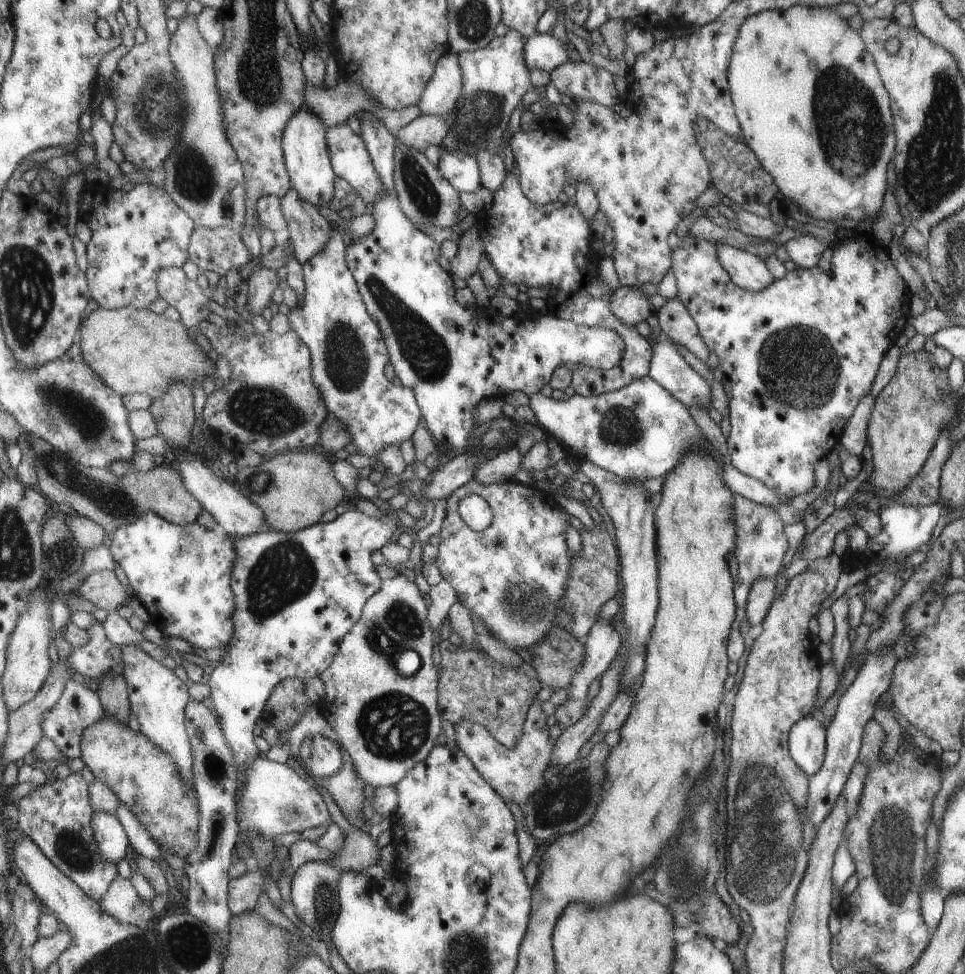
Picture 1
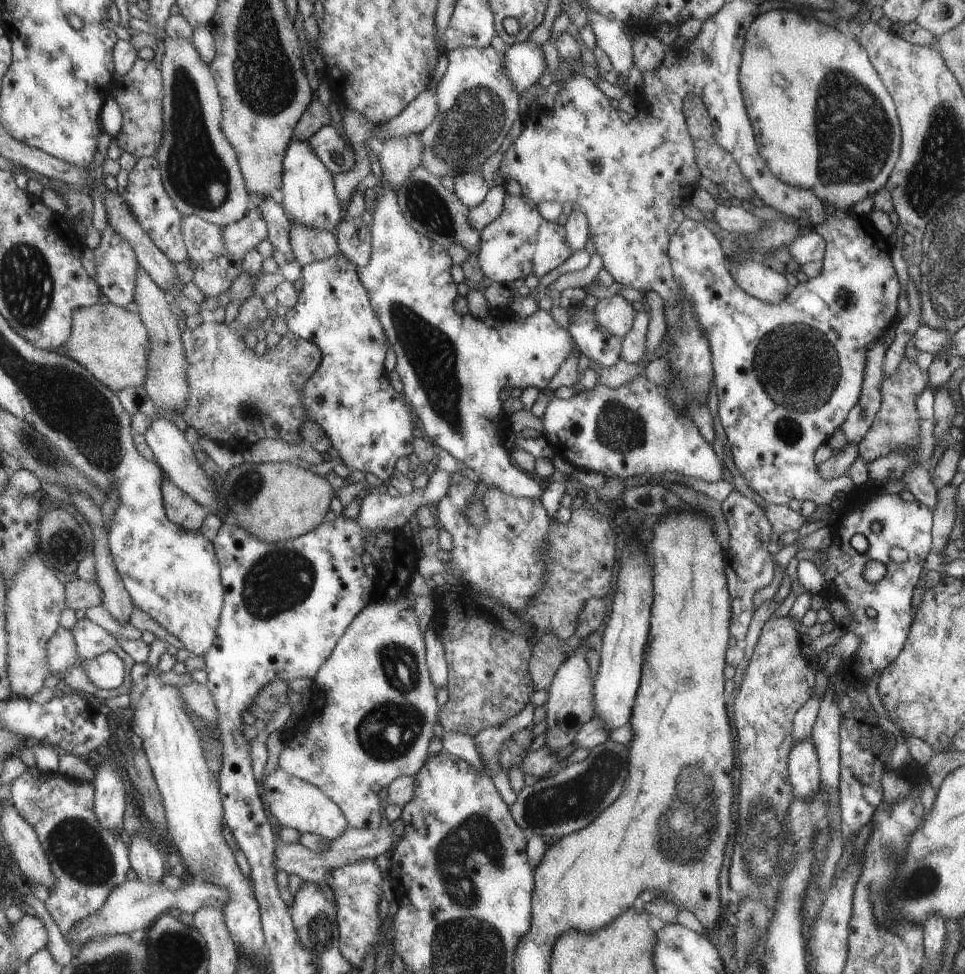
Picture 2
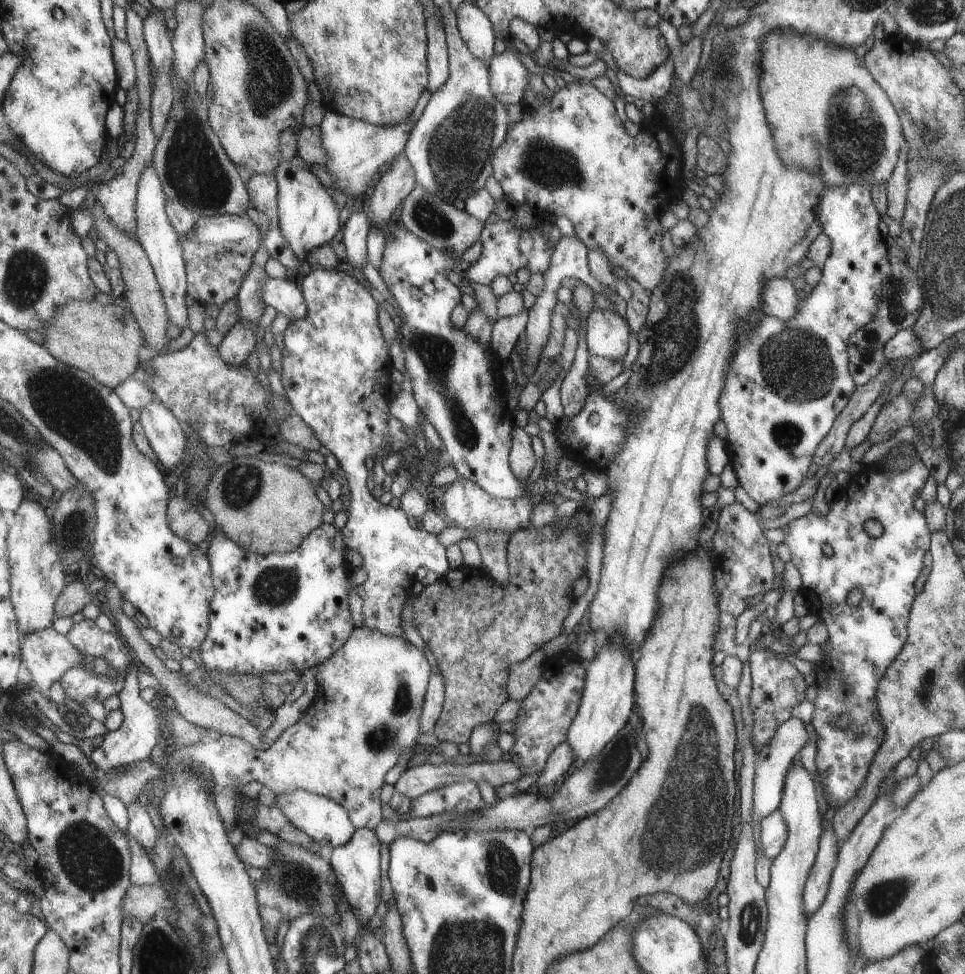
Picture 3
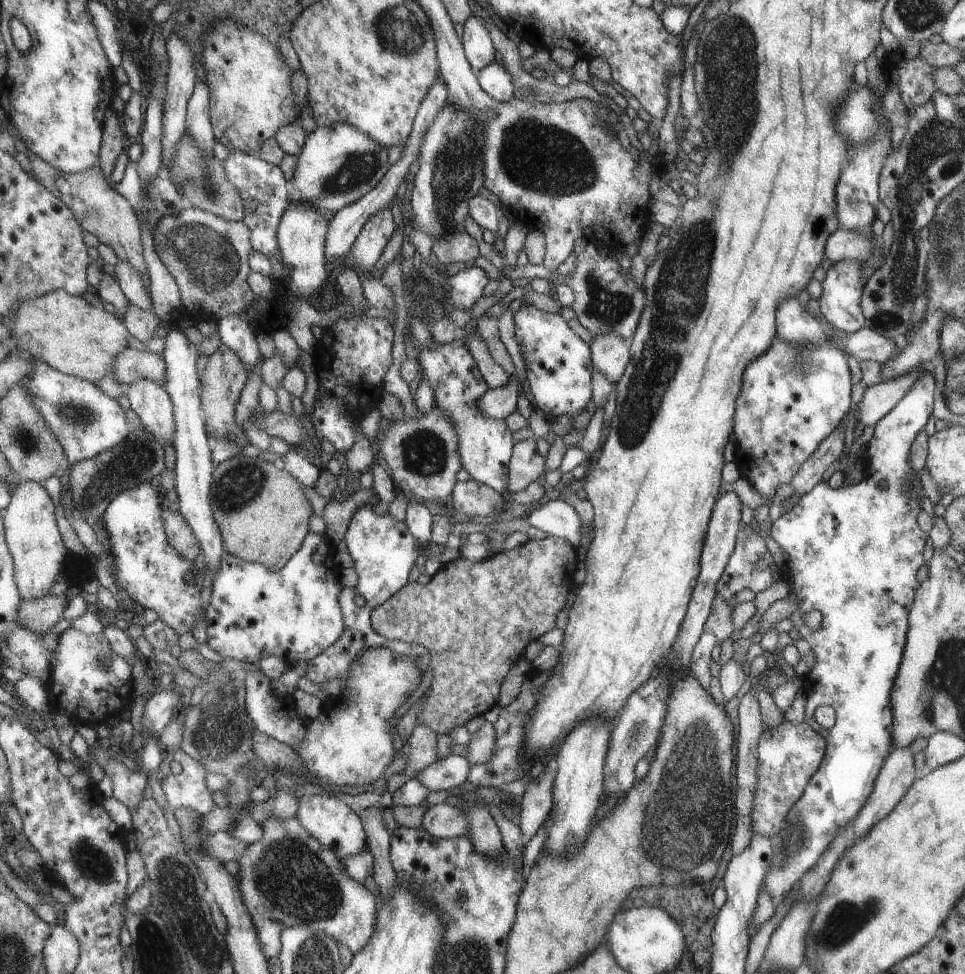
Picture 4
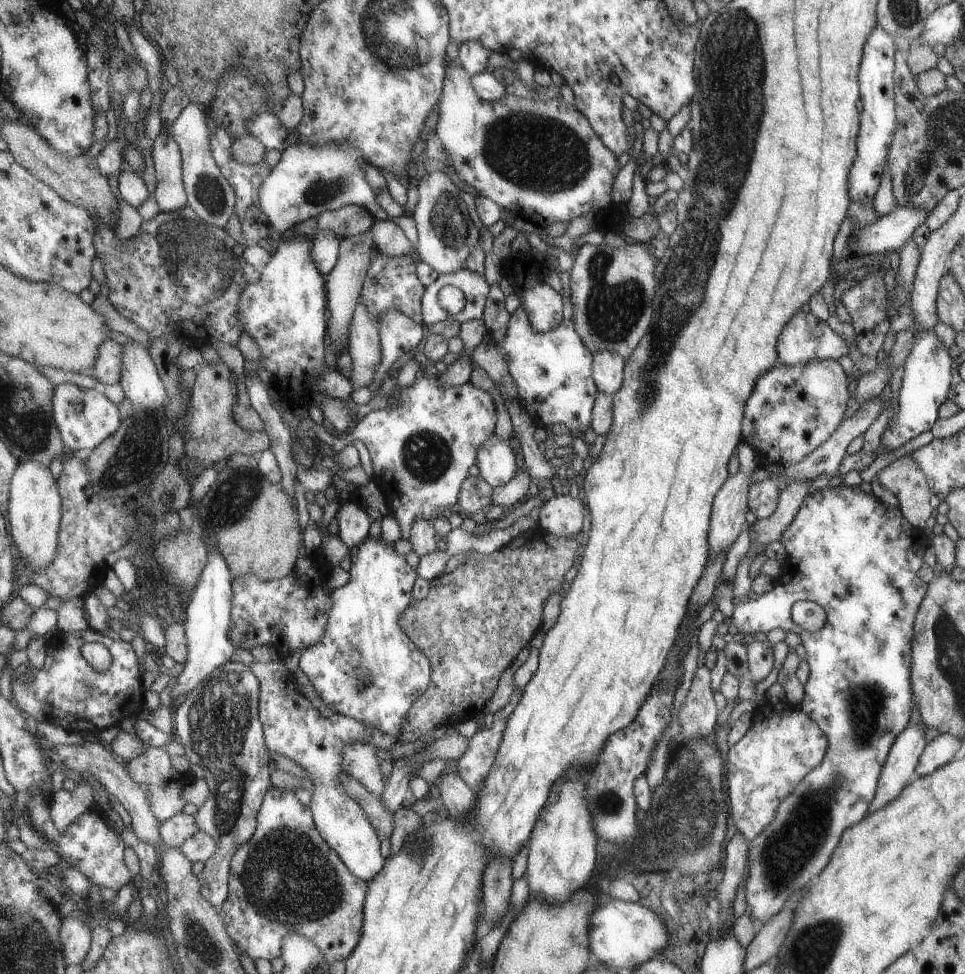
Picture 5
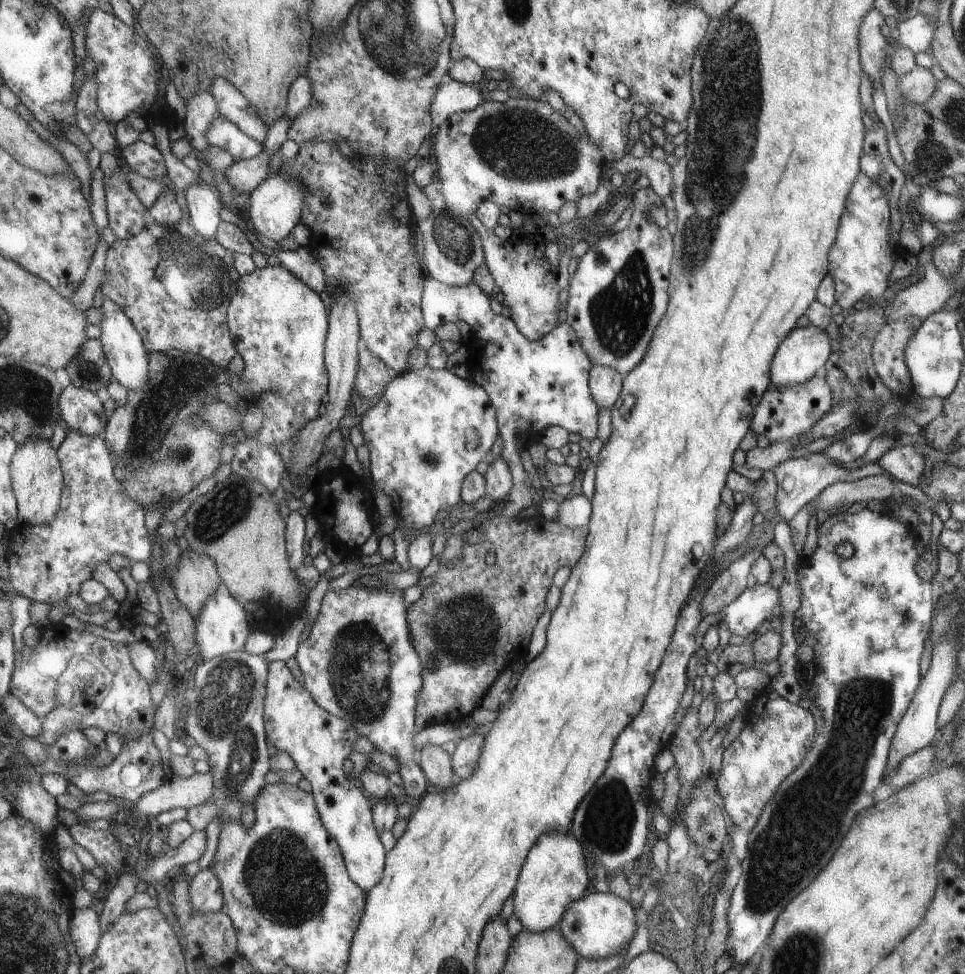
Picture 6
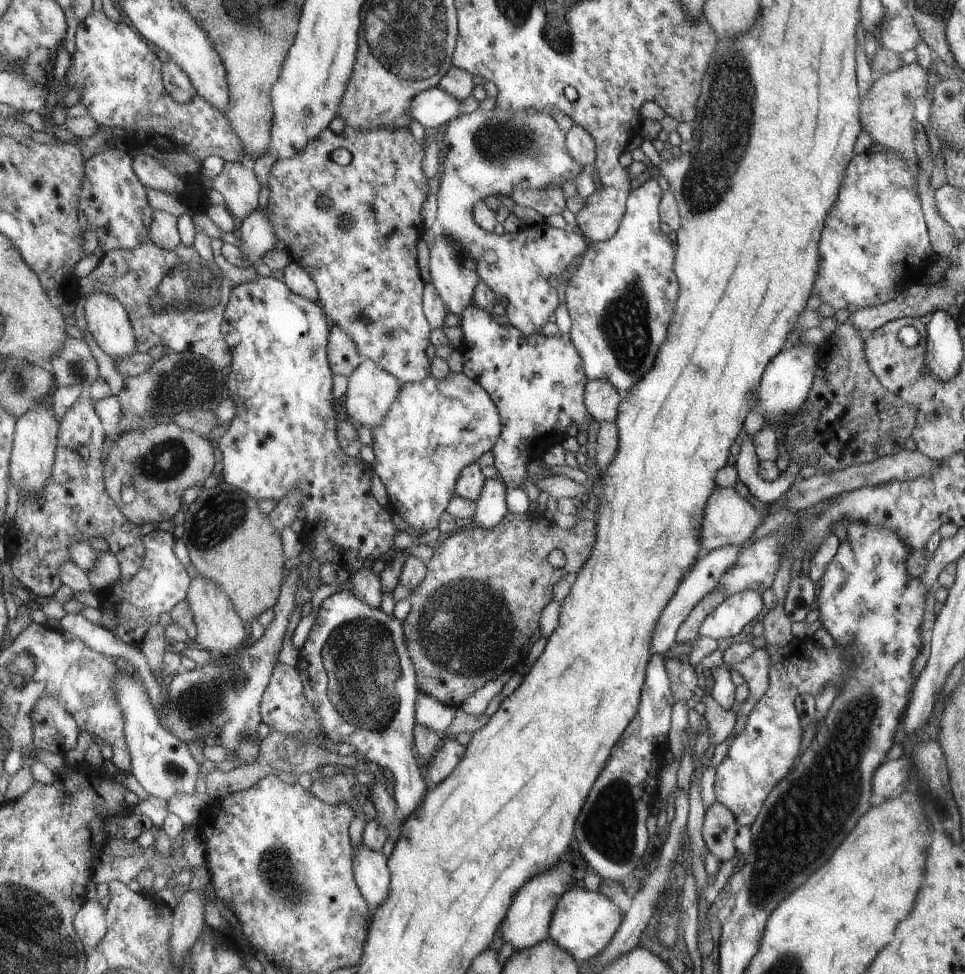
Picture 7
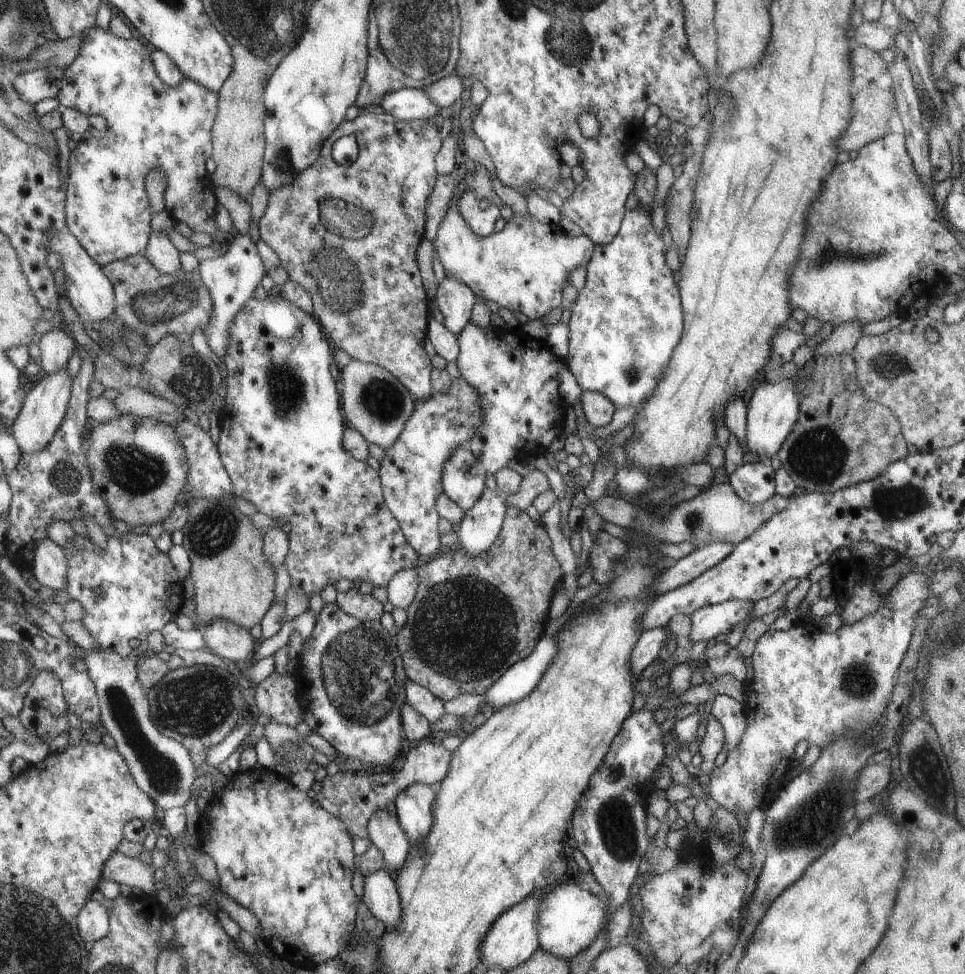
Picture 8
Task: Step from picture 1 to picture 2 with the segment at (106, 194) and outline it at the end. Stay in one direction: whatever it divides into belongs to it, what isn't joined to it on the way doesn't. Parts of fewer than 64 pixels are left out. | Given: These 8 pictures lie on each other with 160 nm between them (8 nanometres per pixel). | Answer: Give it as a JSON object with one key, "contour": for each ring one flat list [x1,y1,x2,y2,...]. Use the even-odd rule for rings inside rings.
{"contour":[[156,156,141,157,137,160,132,172,129,173,128,186,122,195,123,199,129,203,130,209,137,217,137,221,141,223,144,231,175,264,190,259,182,229,185,216,176,207,175,201,169,196,168,190,165,188,164,176],[108,223,101,232,101,241,94,249,97,263,97,276,95,280,100,286,103,295,109,298,109,302,120,307,125,307,136,298,138,288,138,271,140,260,134,246,117,230,111,223]]}

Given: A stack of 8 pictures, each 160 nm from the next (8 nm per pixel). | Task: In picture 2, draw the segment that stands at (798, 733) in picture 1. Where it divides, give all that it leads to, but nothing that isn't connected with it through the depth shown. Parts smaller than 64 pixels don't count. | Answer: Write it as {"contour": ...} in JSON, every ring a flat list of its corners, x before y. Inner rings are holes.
{"contour":[[810,736,795,741,788,753,788,774,795,800,806,799,816,793,819,773,817,750]]}

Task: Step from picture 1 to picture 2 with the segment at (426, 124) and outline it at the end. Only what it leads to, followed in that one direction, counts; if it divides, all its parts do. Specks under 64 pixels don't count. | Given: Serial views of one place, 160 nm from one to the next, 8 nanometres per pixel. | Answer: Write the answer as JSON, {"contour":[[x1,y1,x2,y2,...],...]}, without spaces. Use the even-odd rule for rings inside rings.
{"contour":[[409,133,405,136,391,137,384,140,378,146,378,162,383,174,386,176,386,185,391,185,395,190,400,187,401,181,405,180,407,173,421,162,423,152,420,136,415,133]]}

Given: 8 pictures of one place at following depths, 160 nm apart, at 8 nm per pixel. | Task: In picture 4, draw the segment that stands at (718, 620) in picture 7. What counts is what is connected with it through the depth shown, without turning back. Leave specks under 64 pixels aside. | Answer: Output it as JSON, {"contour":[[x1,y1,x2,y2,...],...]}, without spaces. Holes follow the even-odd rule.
{"contour":[[923,372,920,377,910,386,908,393,897,402,893,408,886,415,883,415,875,424,874,431,871,439,867,443,866,448,866,464,865,469,867,470,867,476,865,479,861,479,858,484,850,484,847,486,840,486,837,489,831,489,827,482,819,481,811,490,808,490,803,494,798,502,789,510,789,512,784,512,776,520,772,522,770,527,770,535,773,540,777,542,781,548,783,548,785,554,788,556,788,562,785,564,788,569,787,576,783,579,783,584,787,589,787,593,793,593,795,595,794,602,796,609,788,618,793,624,793,628,797,630,800,634,800,638,804,639,807,644,809,644,811,650,814,654,814,664,811,669,808,670,808,673,803,678,803,692,806,698,806,704,804,708,804,721,812,727,818,735,822,735,827,743,824,750,824,758,820,762,819,768,815,773,812,774,811,780,808,782,805,790,801,793,800,800,795,802,791,809,788,810,787,820,791,822,799,821,802,824,802,829,804,830,804,836,802,837,802,844,800,845,800,850,797,853,792,853,791,855,784,854,784,847,782,842,784,837,779,836,780,840,778,846,774,848,774,857,772,858,772,864,768,872,764,875,762,880,762,886,767,890,772,900,775,898,783,898,785,894,791,888,796,880,800,879,806,870,816,864,816,860,821,856,821,853,824,853,828,849,829,841,832,840,833,835,836,833,837,829,841,827,850,826,851,820,855,818,856,814,860,812,860,809,863,808,865,801,867,800,869,794,872,793,873,785,875,784,876,774,880,772,881,765,884,764,884,759,887,757,891,750,891,732,892,732,892,703,891,703,891,690,893,681,895,681,897,671,900,666,900,660,903,656,904,646,907,643,907,630,908,630,908,612,912,608,912,602,915,600,915,594,917,588,919,588,919,582,915,578,915,572,917,568,923,564,923,546,925,546,925,538,927,538,927,533,923,534,919,528,917,528,917,522,915,522,915,516,917,516,918,511,920,510,920,495,923,494,924,489,919,482,919,472,917,475,914,475,911,470,908,454,911,443,915,438,915,435,923,429,927,418,932,411,933,406,933,386,935,386,934,379,932,374,929,372],[808,610,817,610,820,612,822,619,820,622,820,627,816,630,809,629,804,627,803,622,801,621,801,614,807,612],[820,705,829,705,833,708,836,719,832,728,824,729,813,719,813,710]]}

